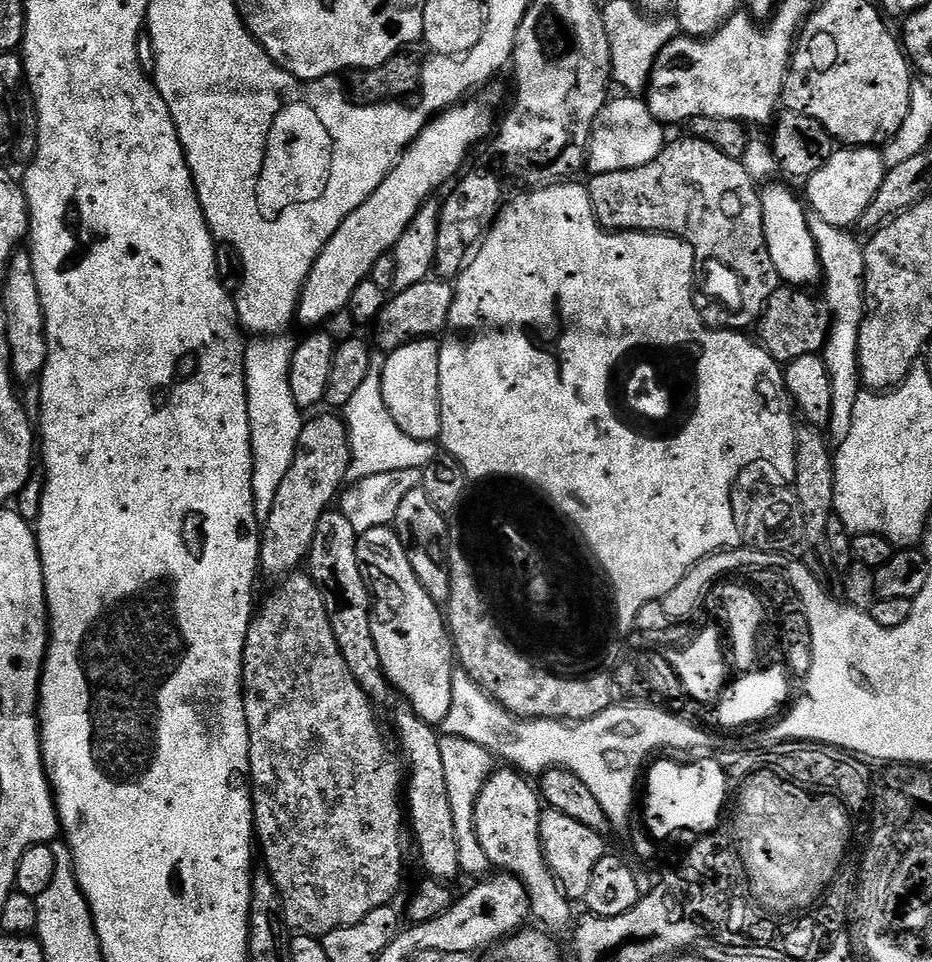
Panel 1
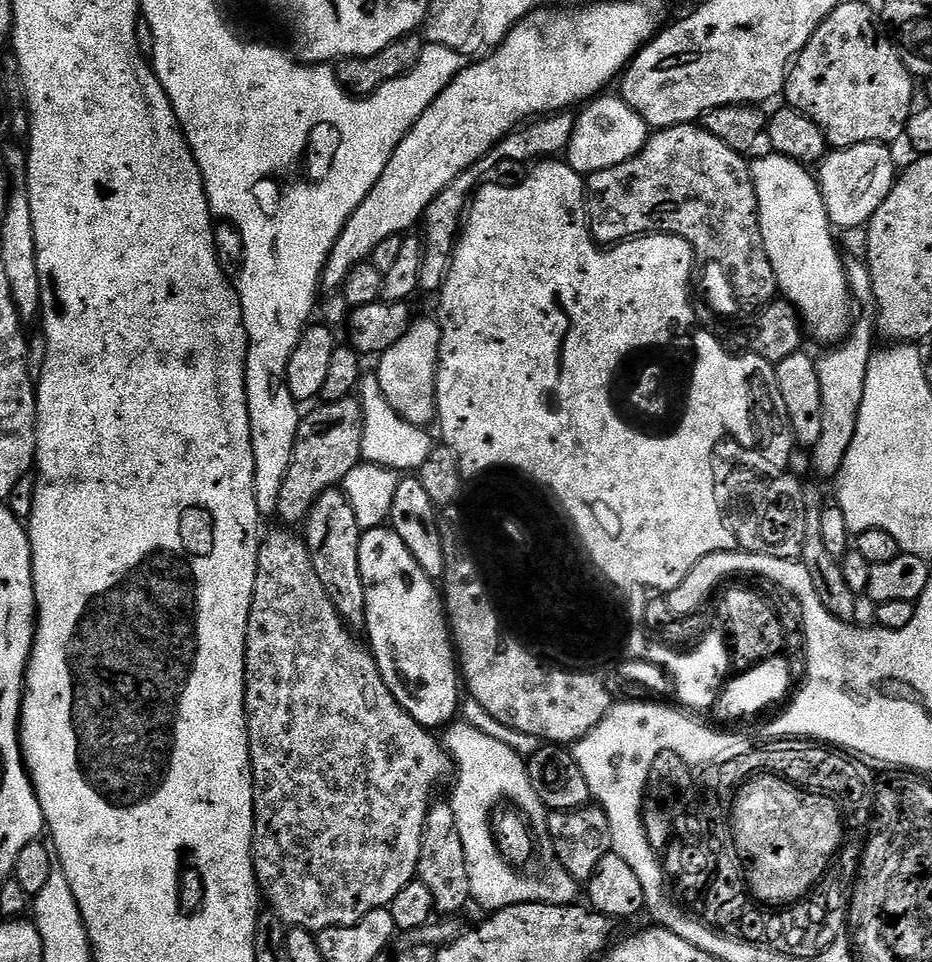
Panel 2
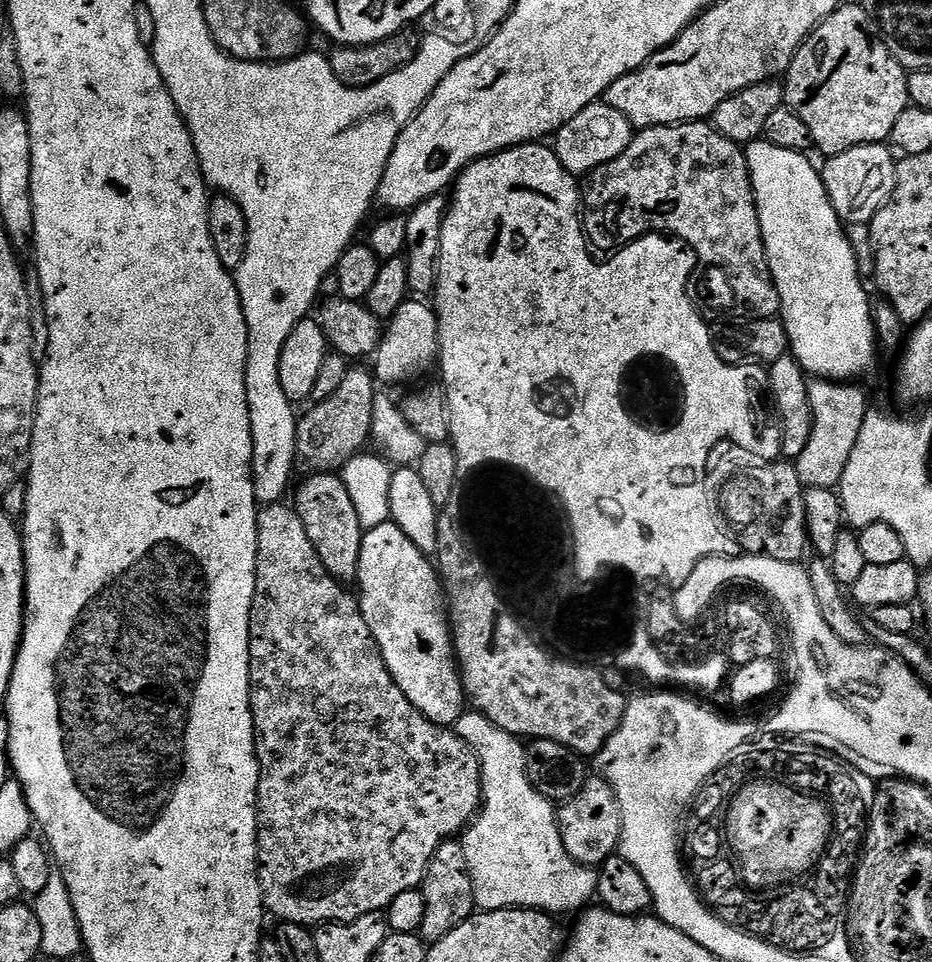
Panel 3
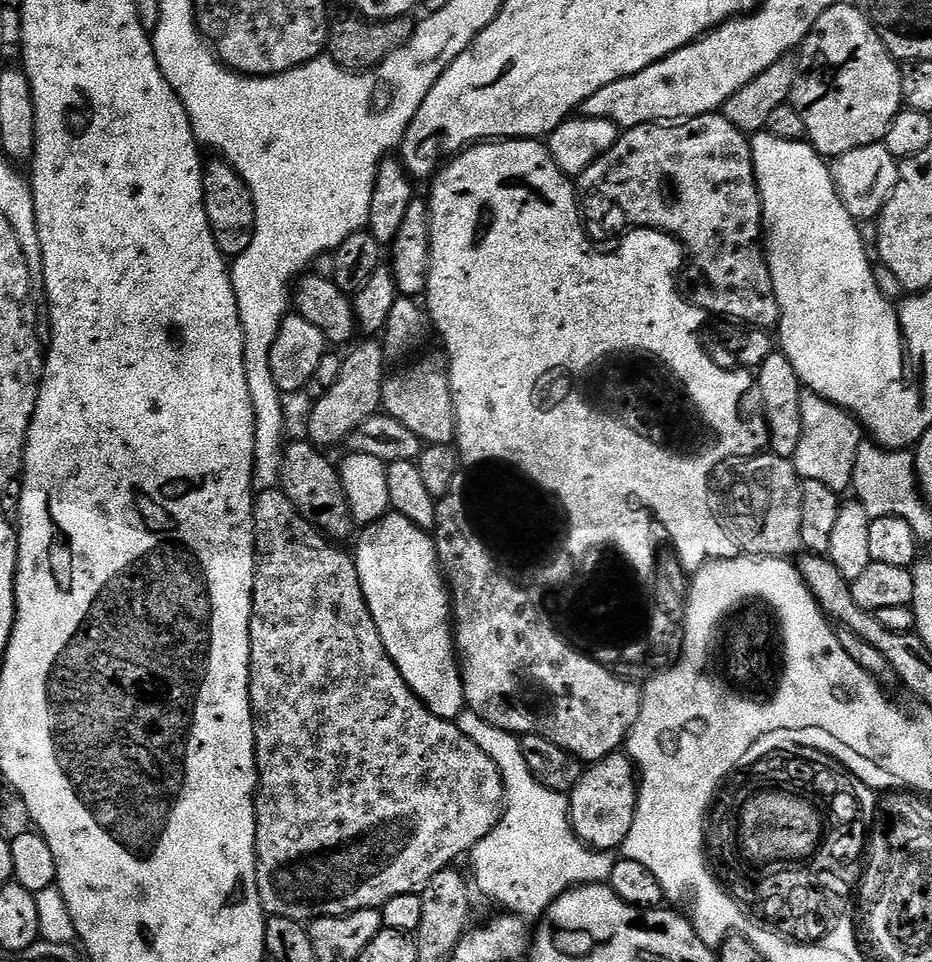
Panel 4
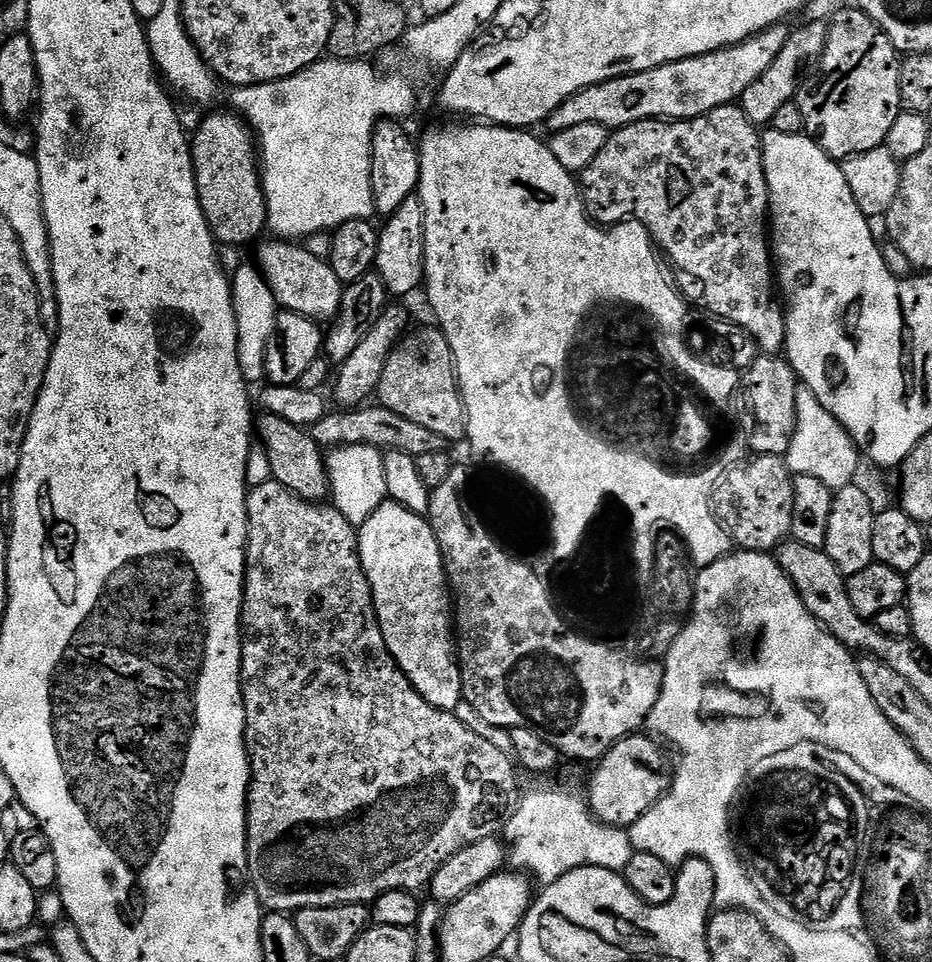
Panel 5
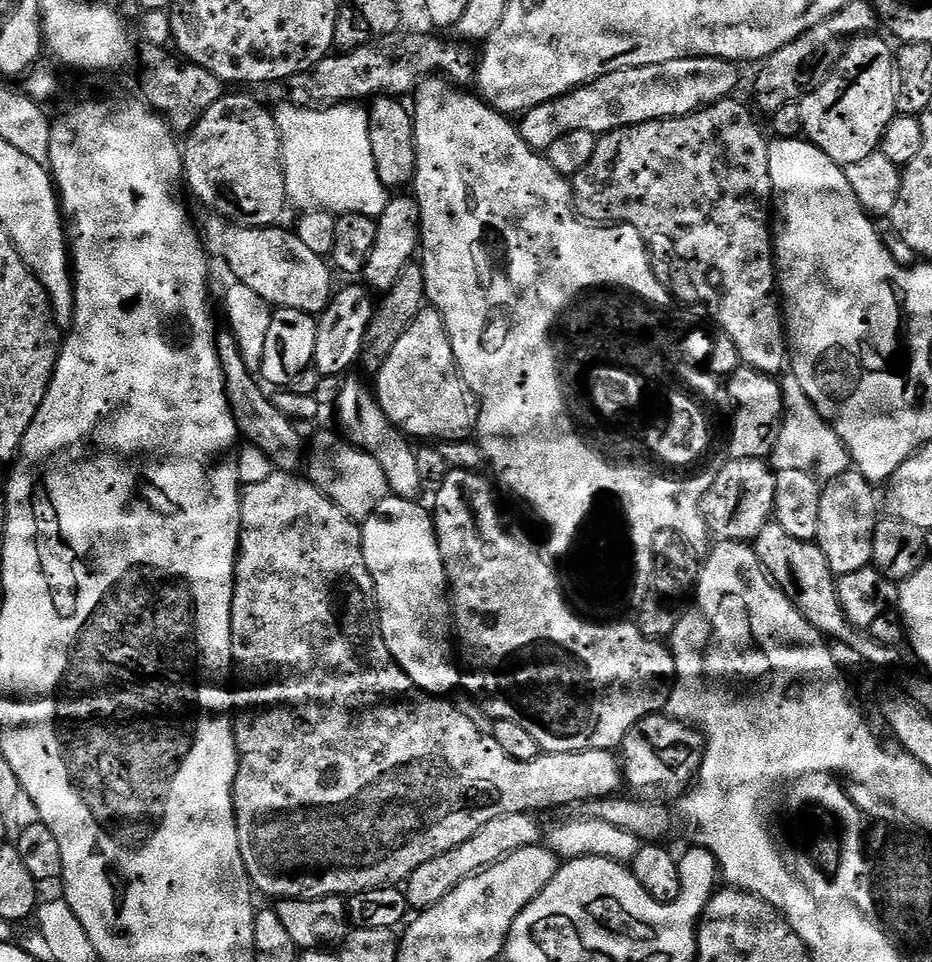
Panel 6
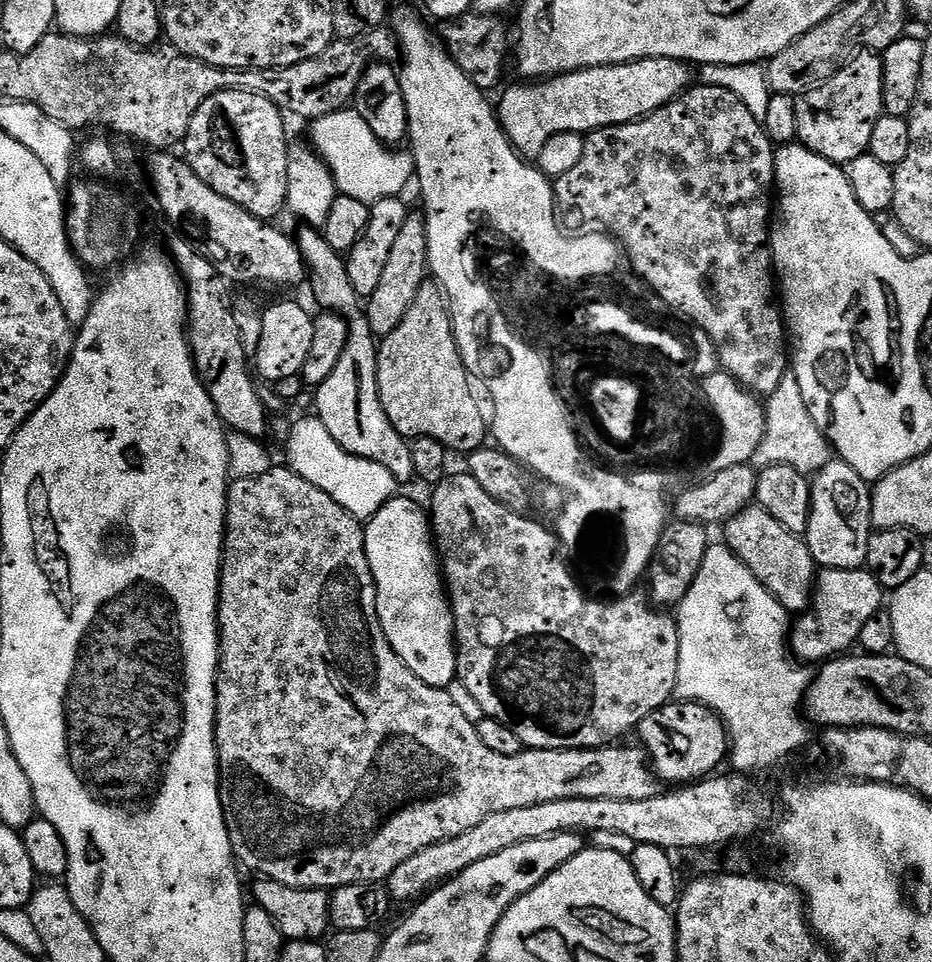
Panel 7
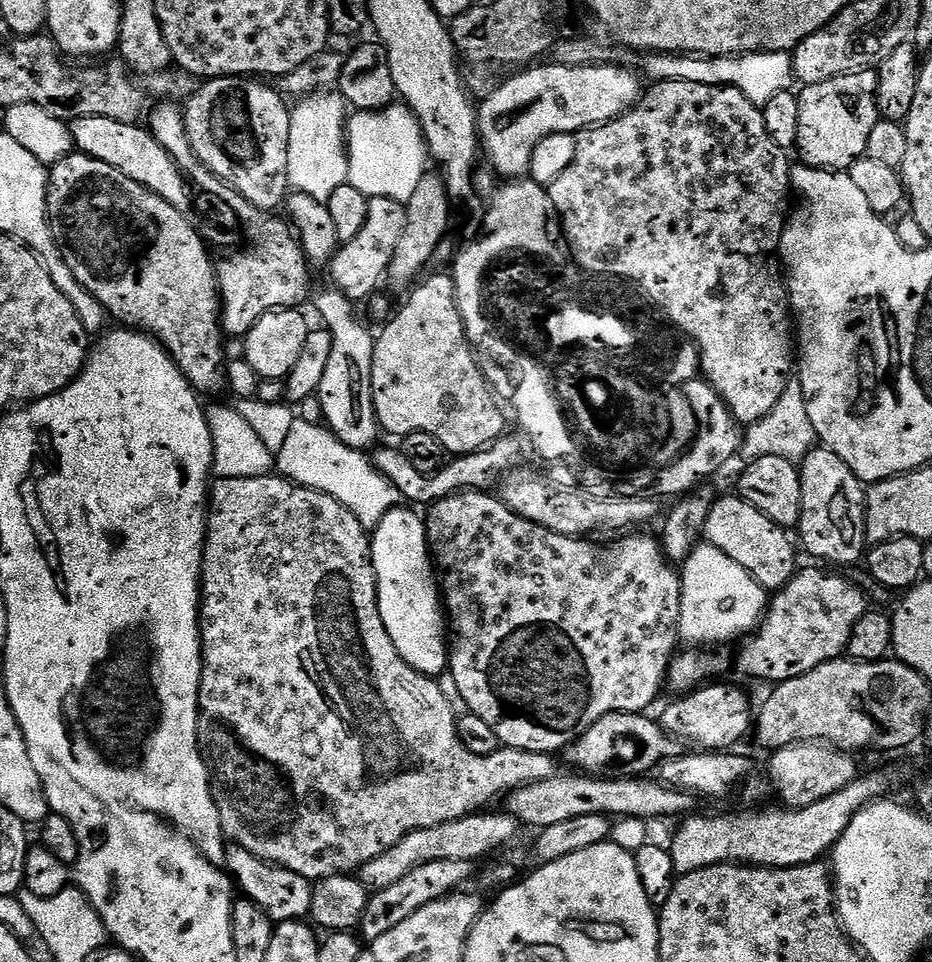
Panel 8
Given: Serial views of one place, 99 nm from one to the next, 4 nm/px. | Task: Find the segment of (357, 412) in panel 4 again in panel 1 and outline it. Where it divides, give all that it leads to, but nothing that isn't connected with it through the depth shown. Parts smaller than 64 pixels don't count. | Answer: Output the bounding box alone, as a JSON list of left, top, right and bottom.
[259,415,354,578]

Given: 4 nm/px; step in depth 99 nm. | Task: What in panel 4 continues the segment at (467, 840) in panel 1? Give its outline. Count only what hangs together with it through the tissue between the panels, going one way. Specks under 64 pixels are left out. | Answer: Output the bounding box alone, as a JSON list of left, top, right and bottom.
[454,710,617,918]

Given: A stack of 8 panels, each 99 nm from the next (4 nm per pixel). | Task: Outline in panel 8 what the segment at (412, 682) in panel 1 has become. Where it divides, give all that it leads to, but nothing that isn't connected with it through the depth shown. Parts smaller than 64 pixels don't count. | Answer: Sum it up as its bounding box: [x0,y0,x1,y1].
[371,506,450,678]

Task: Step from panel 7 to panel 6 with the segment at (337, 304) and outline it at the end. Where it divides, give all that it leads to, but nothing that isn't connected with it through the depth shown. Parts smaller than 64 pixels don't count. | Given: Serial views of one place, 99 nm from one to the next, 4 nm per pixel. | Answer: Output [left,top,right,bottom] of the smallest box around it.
[336,380,426,501]

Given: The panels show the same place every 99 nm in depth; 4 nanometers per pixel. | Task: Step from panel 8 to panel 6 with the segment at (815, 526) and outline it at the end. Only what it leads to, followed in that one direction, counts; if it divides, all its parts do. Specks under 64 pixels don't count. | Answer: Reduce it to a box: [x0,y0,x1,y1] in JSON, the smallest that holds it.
[815,470,878,578]

